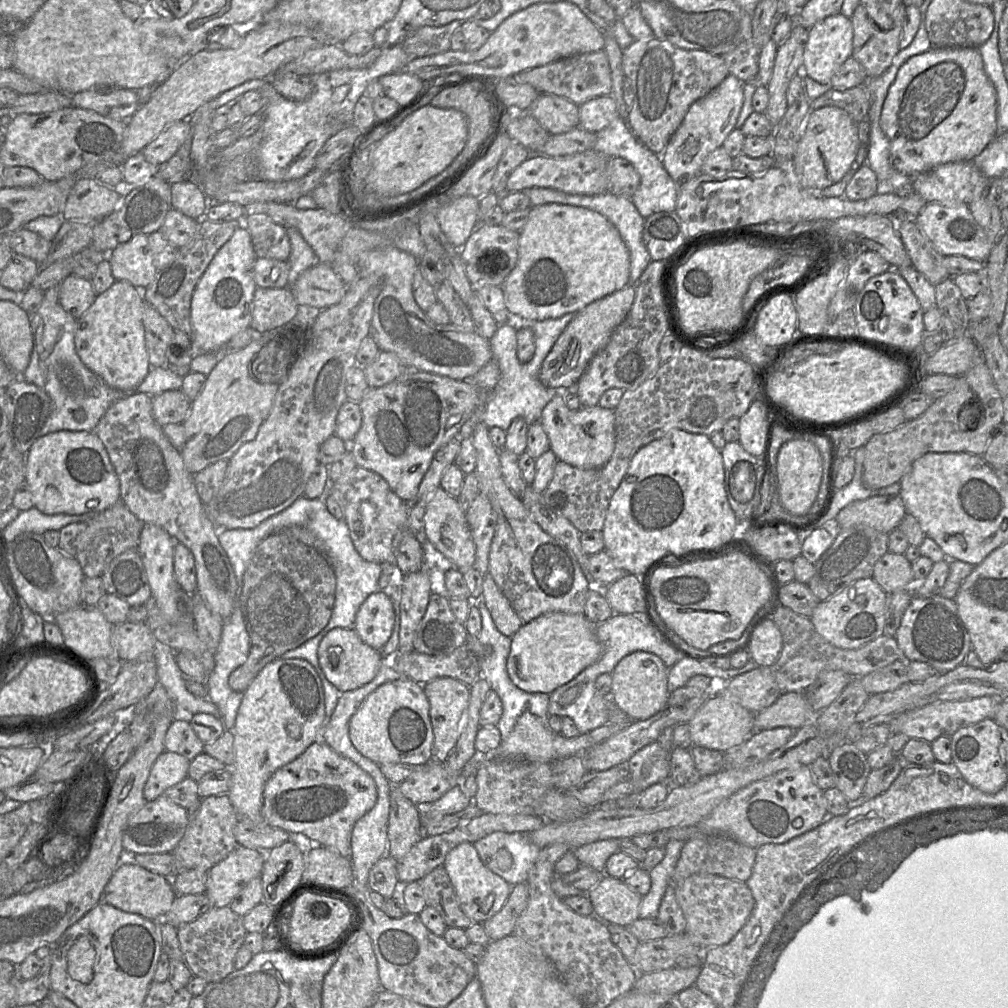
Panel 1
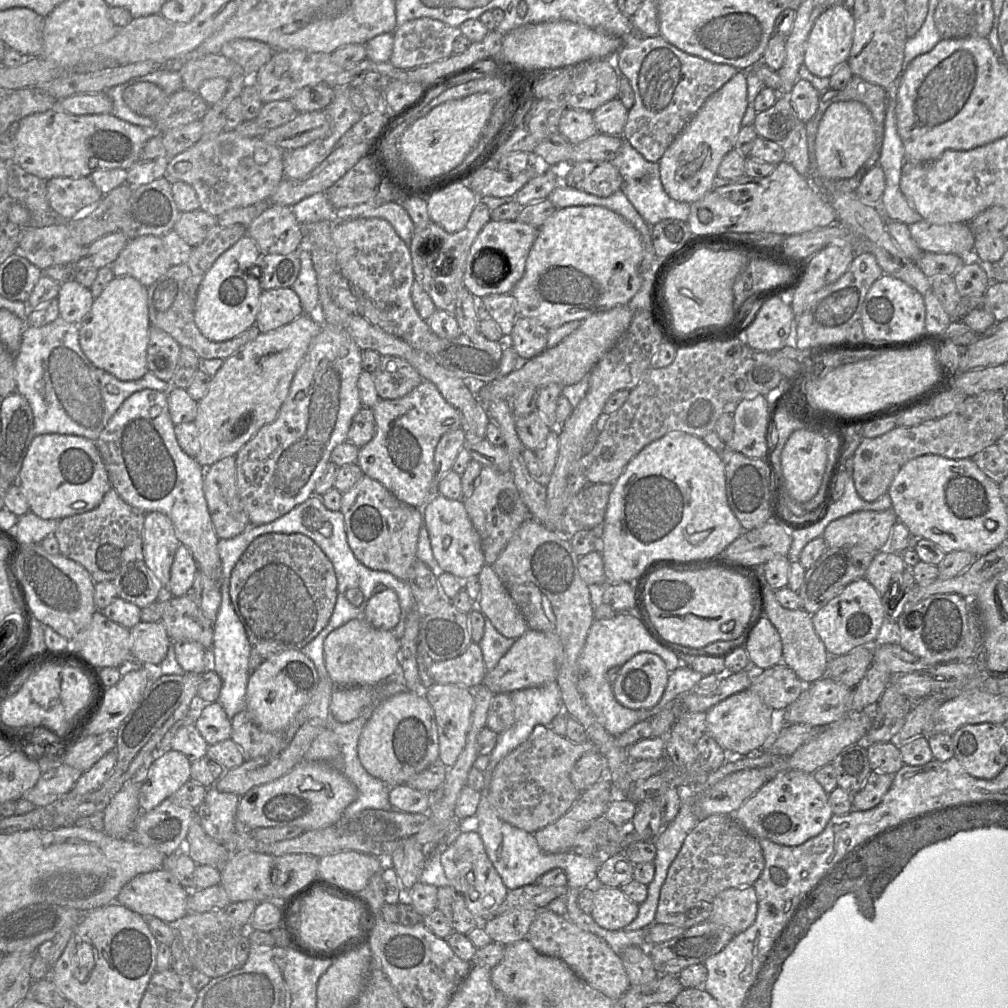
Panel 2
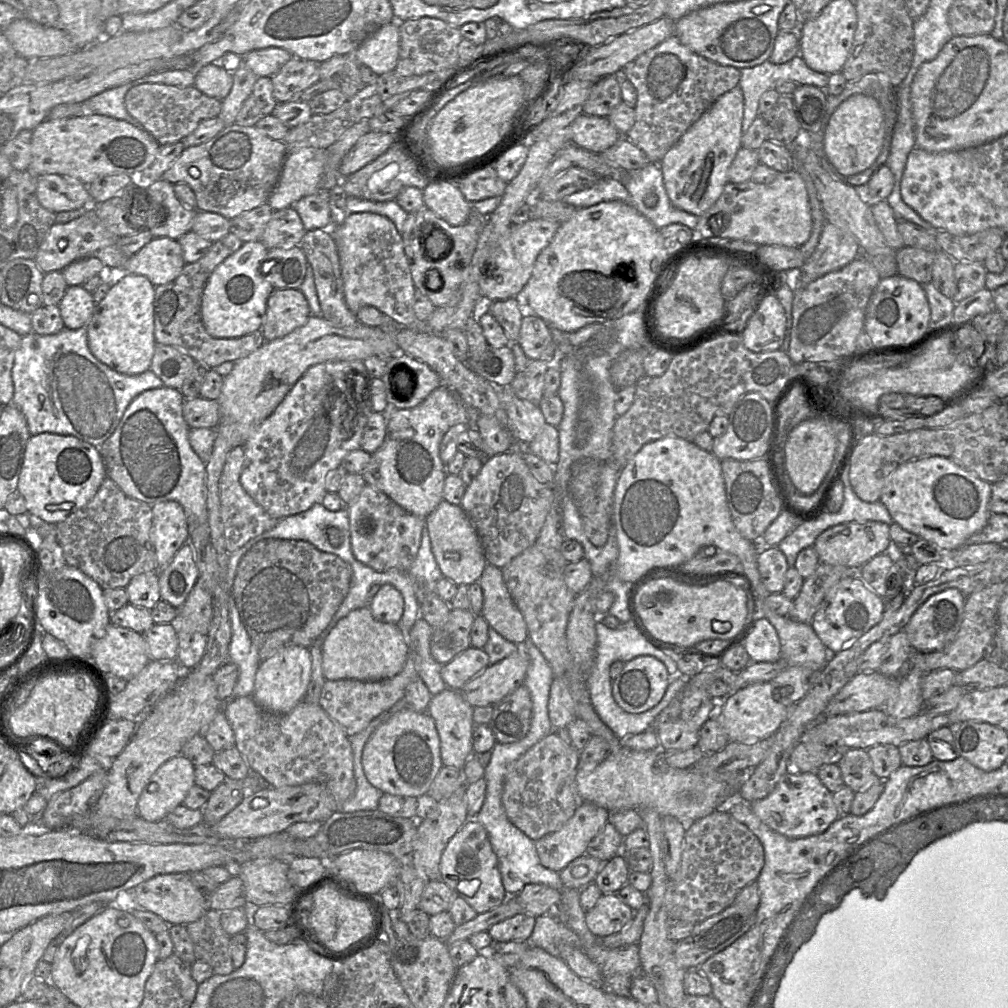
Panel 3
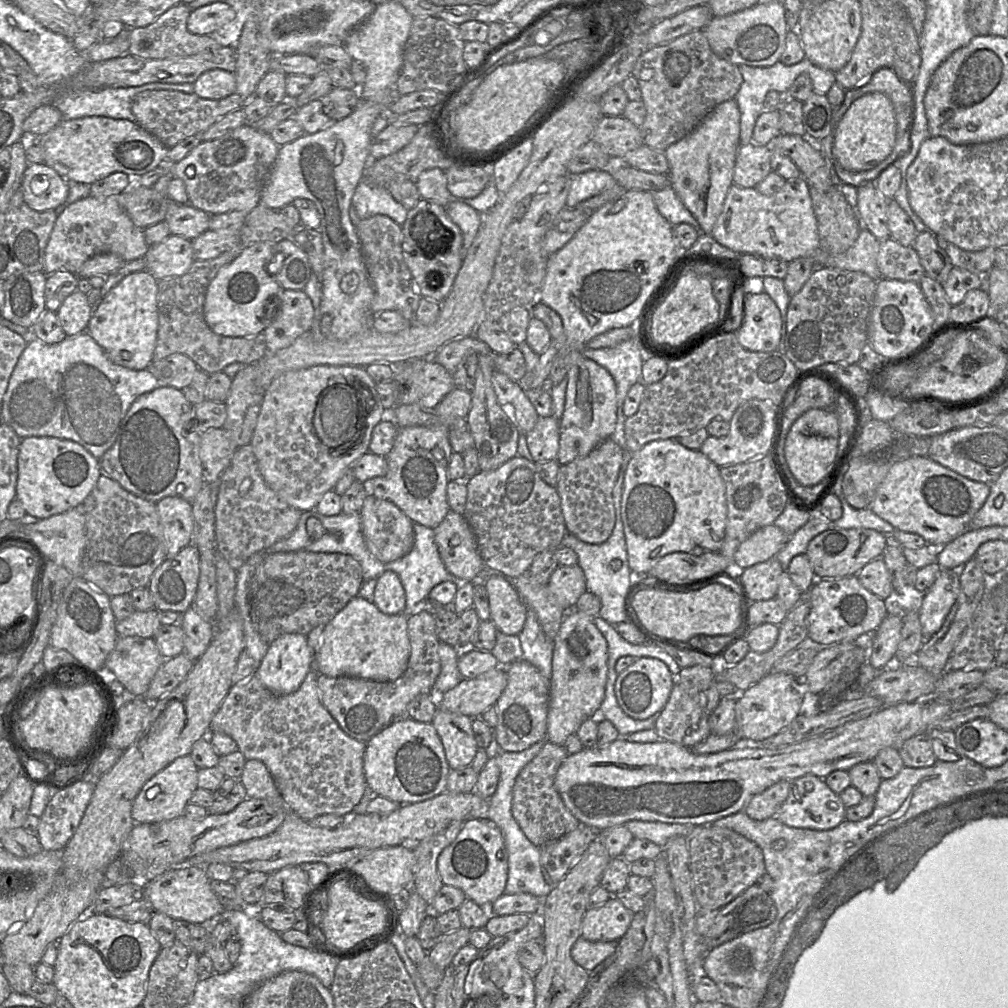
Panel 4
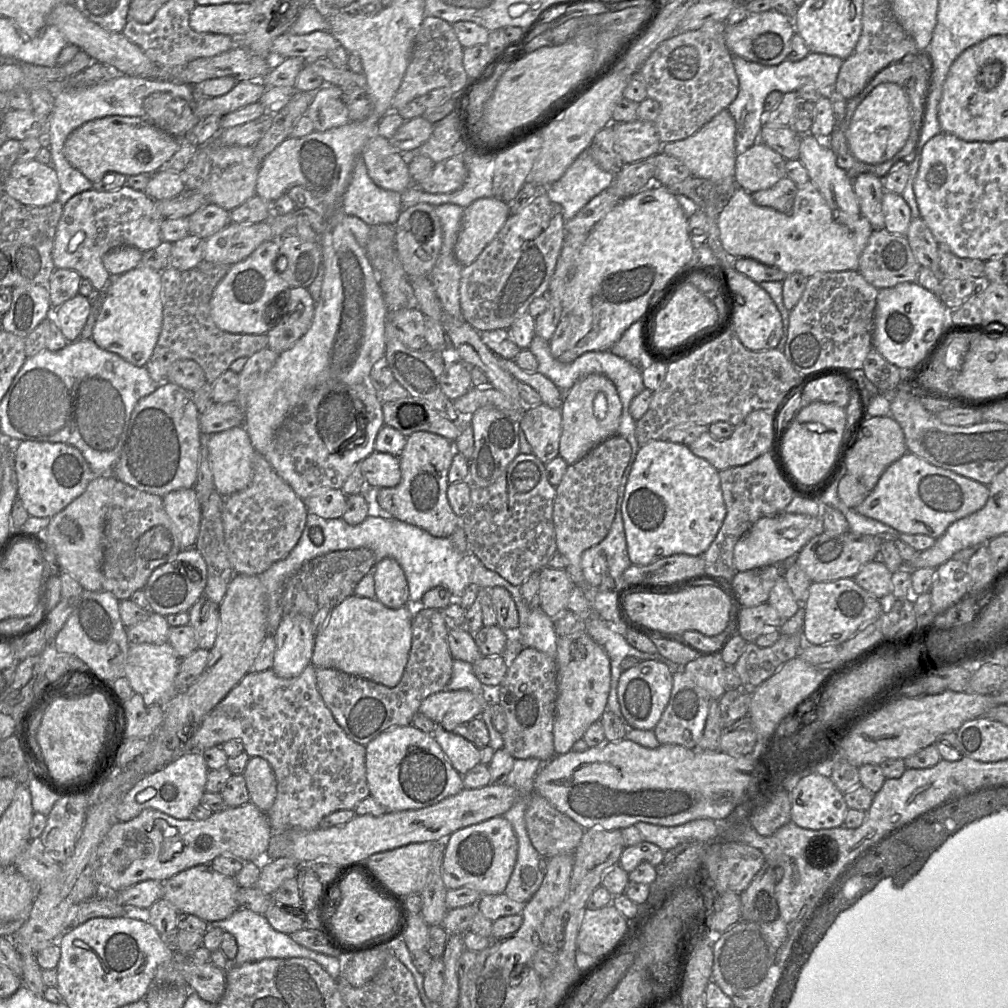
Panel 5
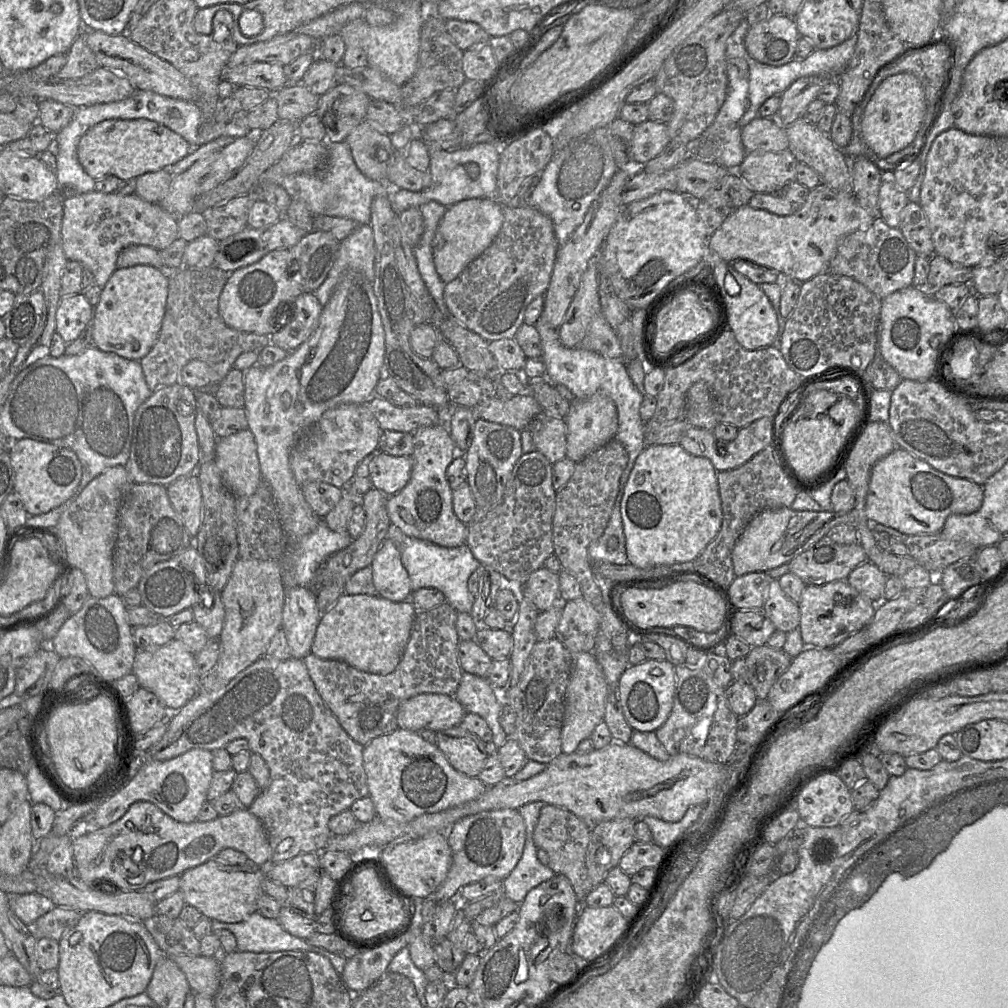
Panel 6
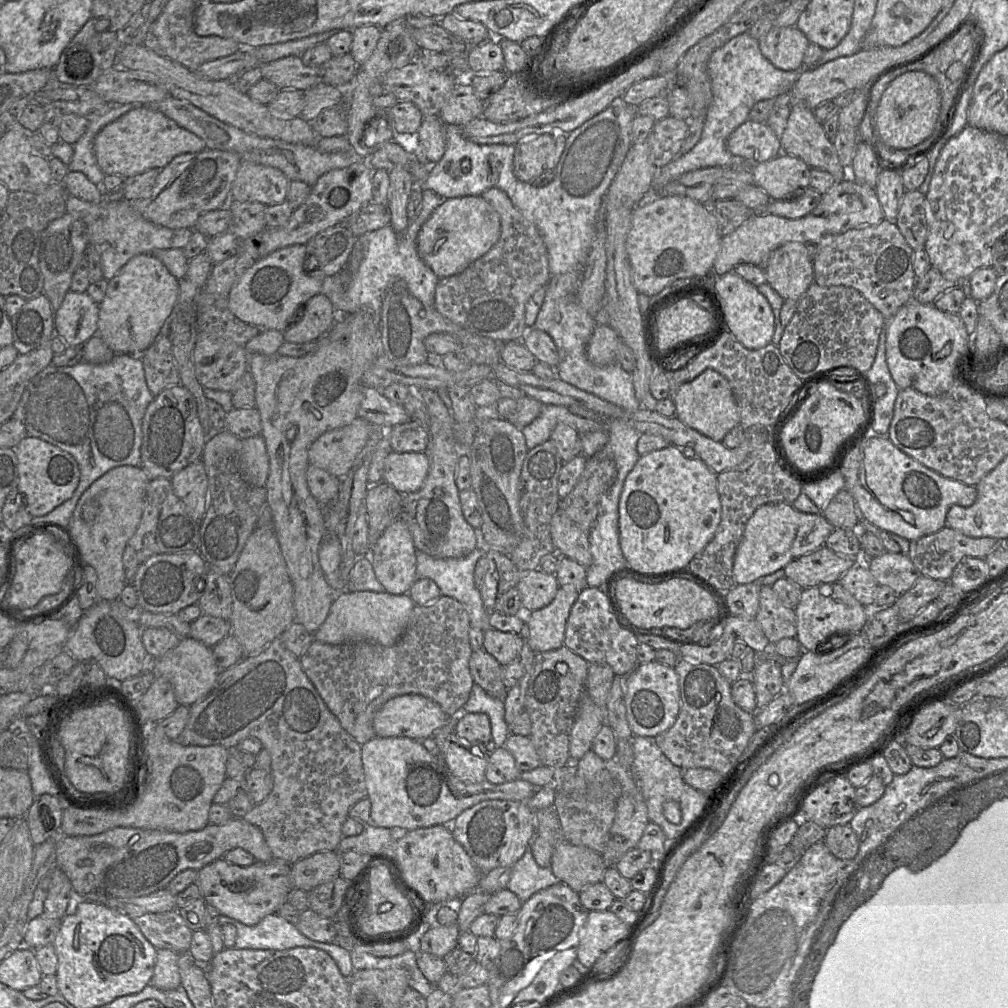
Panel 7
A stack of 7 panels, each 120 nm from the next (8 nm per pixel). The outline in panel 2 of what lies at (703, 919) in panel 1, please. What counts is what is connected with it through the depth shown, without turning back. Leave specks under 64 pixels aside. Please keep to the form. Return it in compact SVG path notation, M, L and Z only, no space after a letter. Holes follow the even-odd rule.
M753 885L728 888L713 901L708 920L728 928L737 935L746 930L756 919L757 895Z

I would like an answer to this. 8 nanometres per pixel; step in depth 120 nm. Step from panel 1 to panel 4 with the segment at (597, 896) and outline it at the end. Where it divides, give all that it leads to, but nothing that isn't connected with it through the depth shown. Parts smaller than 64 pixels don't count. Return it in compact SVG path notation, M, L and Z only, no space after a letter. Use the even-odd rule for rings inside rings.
M611 896L604 904L585 912L581 937L591 942L619 941L629 929L634 914Z

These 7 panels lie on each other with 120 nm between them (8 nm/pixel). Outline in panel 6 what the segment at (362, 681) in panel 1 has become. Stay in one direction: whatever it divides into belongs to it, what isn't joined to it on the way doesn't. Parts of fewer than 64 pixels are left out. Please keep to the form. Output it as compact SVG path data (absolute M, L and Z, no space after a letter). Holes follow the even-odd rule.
M342 594L319 621L311 653L321 659L343 661L372 674L387 675L399 664L418 610L410 599L392 602L380 596Z

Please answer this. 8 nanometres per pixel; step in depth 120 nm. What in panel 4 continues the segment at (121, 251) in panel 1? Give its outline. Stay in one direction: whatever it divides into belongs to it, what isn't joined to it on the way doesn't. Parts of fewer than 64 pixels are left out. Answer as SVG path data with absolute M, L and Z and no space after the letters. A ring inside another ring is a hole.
M169 235L162 242L150 245L143 257L146 271L158 281L185 274L192 263L192 242L177 235Z

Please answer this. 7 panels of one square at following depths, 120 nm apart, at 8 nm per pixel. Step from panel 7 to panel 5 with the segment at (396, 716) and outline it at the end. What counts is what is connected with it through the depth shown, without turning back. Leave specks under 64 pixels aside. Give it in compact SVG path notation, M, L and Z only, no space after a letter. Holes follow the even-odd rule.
M441 690L425 698L418 712L431 719L435 724L467 724L480 717L489 695L478 695L468 690Z

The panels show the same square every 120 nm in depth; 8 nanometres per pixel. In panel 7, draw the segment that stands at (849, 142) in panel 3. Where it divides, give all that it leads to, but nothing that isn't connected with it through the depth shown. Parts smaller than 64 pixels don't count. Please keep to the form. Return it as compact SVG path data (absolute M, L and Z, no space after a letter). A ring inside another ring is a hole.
M908 71L898 76L886 88L880 99L875 114L875 129L881 143L890 148L886 150L899 151L917 146L927 139L934 131L940 114L940 92L936 80L923 71Z

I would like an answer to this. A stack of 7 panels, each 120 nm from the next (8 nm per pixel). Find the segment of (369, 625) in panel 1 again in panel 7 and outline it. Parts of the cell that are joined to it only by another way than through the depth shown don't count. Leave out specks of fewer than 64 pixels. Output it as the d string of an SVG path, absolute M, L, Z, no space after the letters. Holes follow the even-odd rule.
M396 519L371 549L377 580L386 593L408 594L416 581L416 555L412 535L403 520Z

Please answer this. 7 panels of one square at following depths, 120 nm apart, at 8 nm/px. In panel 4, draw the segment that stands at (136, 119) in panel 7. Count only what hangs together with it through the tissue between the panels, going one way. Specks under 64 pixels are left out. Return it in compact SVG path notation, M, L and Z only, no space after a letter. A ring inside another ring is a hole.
M103 116L61 120L38 139L45 151L47 166L66 180L87 185L115 172L123 172L133 181L162 164L168 152L165 145L138 124Z

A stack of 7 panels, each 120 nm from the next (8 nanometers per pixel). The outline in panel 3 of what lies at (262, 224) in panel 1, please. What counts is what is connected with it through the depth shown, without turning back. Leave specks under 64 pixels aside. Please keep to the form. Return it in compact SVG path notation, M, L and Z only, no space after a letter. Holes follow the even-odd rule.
M287 207L273 211L260 241L268 250L290 248L299 246L305 232L298 213L292 207Z

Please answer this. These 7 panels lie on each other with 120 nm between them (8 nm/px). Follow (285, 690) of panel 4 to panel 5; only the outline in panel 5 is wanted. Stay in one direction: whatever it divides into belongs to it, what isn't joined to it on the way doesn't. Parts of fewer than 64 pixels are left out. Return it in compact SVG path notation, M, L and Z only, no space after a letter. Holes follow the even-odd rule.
M285 614L274 634L276 649L272 670L283 678L302 673L311 658L315 645L312 618L302 614Z

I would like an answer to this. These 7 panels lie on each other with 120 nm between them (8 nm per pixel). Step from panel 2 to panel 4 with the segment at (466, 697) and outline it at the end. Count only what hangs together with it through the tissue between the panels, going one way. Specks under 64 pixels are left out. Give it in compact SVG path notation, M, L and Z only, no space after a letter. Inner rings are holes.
M438 707L431 723L441 739L450 769L470 766L479 749L472 730L472 718Z

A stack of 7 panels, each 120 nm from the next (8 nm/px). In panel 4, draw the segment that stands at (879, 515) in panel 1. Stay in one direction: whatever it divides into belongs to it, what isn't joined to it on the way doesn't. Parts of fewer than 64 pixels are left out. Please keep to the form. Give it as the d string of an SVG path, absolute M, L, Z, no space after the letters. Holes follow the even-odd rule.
M829 529L818 534L809 542L805 554L816 579L843 578L857 575L867 563L881 558L885 547L885 535L873 529Z

